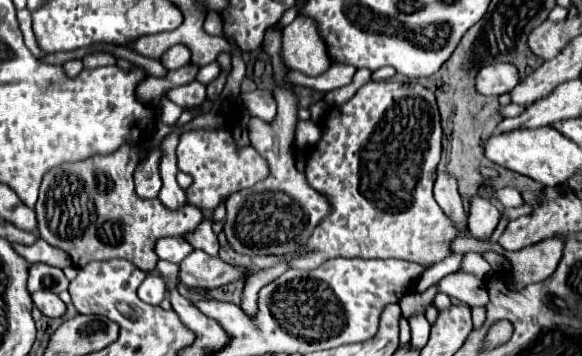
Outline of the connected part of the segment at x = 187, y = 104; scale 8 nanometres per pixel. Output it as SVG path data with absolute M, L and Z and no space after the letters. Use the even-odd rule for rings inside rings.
M192 81L188 85L170 89L168 99L174 101L182 109L190 109L190 107L202 105L206 101L206 87L202 87L202 83L198 83L198 81Z

